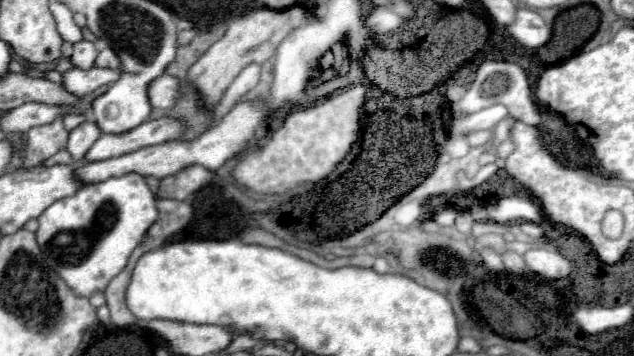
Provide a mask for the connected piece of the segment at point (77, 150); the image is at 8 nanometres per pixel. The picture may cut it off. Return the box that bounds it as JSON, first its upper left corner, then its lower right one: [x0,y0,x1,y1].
[66,122,102,162]

